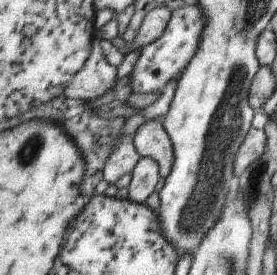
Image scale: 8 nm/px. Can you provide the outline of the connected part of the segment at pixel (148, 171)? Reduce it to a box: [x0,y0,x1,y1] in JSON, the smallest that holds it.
[128,156,161,203]

